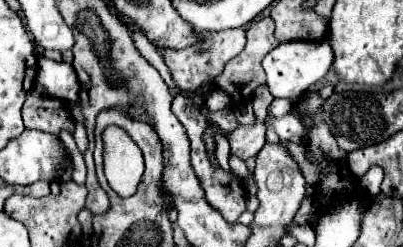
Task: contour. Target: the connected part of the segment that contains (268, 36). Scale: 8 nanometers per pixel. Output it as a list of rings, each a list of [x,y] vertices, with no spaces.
[[[261,18],[261,20],[253,20],[247,28],[247,44],[243,48],[243,52],[229,60],[223,74],[215,78],[215,84],[219,90],[223,90],[225,94],[231,96],[231,108],[243,108],[247,102],[253,100],[255,96],[255,90],[259,86],[265,84],[265,72],[263,72],[263,66],[261,66],[261,60],[275,48],[279,46],[279,42],[275,40],[273,36],[273,20],[271,18]]]

